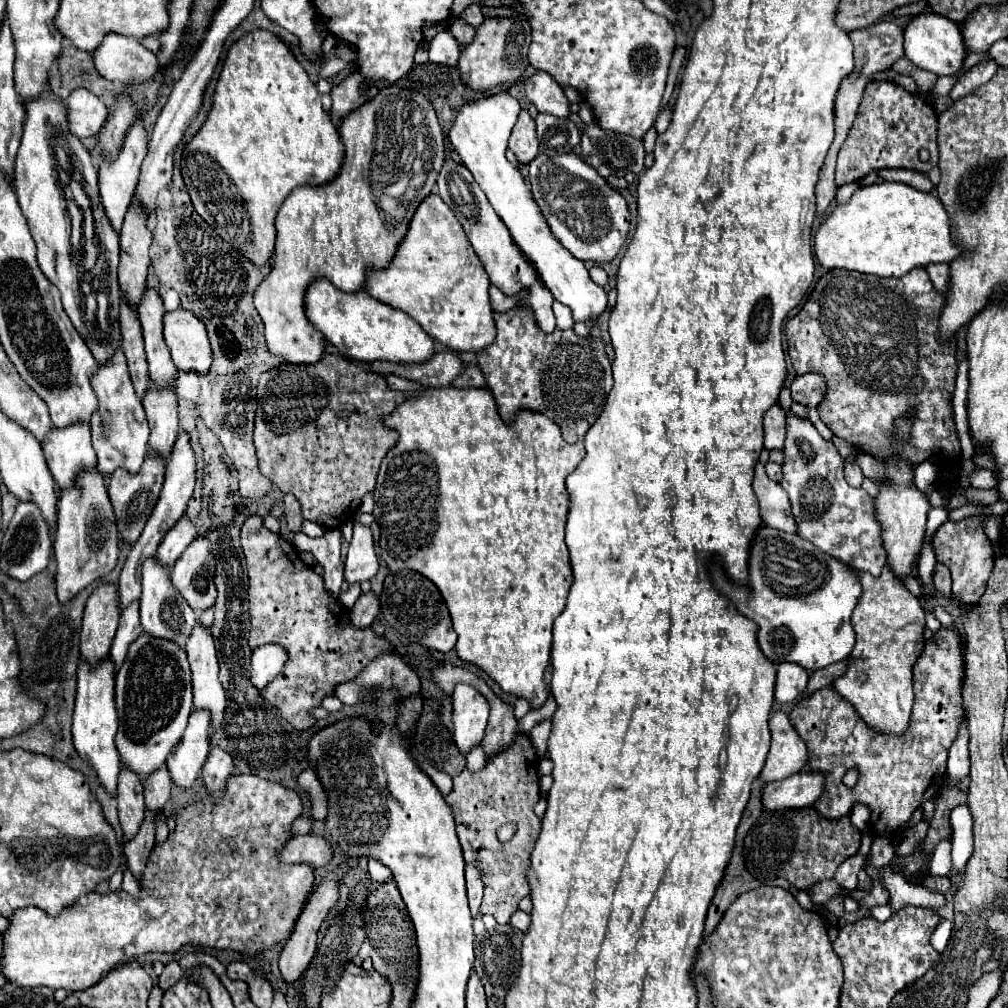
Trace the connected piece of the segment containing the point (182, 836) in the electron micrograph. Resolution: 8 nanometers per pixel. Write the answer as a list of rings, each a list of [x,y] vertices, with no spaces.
[[[235,774],[229,778],[227,782],[227,794],[223,796],[223,800],[219,804],[211,804],[209,798],[203,798],[199,800],[197,804],[191,804],[187,806],[181,814],[179,814],[179,820],[177,820],[177,828],[175,832],[169,834],[167,842],[161,844],[161,846],[155,846],[149,860],[147,860],[147,868],[143,872],[143,880],[139,882],[139,888],[141,888],[141,896],[139,898],[133,898],[129,894],[125,894],[123,890],[119,892],[107,892],[107,894],[101,894],[101,892],[89,892],[85,894],[79,902],[73,902],[71,906],[63,908],[63,912],[59,916],[47,916],[45,912],[41,912],[39,908],[21,908],[19,912],[13,912],[11,918],[9,918],[9,928],[3,932],[3,956],[1,956],[1,974],[7,978],[7,982],[11,984],[17,984],[17,986],[27,986],[27,988],[35,988],[35,986],[47,986],[51,990],[59,990],[59,988],[65,988],[65,990],[85,990],[85,988],[91,988],[93,984],[99,982],[101,974],[115,968],[117,964],[121,962],[127,962],[127,960],[135,960],[139,954],[145,954],[145,952],[175,952],[179,950],[183,944],[199,944],[199,946],[213,946],[213,948],[231,948],[231,950],[237,950],[237,952],[245,952],[249,956],[257,956],[261,950],[269,948],[271,944],[275,942],[281,942],[281,940],[287,940],[293,926],[295,926],[295,920],[307,900],[307,894],[311,892],[313,888],[313,868],[307,866],[307,864],[281,864],[277,858],[275,858],[275,852],[287,842],[289,838],[289,824],[301,814],[301,798],[297,792],[293,790],[287,790],[275,782],[269,782],[269,780],[261,780],[259,776],[249,776],[249,774]]]

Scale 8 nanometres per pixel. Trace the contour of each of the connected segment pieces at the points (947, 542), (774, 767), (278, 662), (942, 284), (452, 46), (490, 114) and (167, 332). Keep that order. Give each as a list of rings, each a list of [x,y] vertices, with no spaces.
[[[969,516],[961,522],[941,524],[935,532],[933,548],[937,562],[945,564],[951,570],[953,596],[963,604],[977,604],[987,588],[987,580],[993,572],[993,558],[995,558],[995,548],[981,528],[981,518]]]
[[[775,710],[769,720],[771,730],[771,750],[767,754],[765,768],[761,770],[759,780],[763,784],[783,780],[791,774],[797,774],[807,764],[807,746],[797,736],[795,728],[789,722],[789,716],[783,710]]]
[[[267,644],[257,648],[251,656],[251,666],[247,674],[251,684],[257,690],[263,690],[279,674],[285,660],[287,660],[287,652],[277,644]]]
[[[929,264],[925,270],[927,270],[927,274],[931,276],[931,282],[933,282],[935,290],[943,294],[943,292],[947,290],[947,284],[949,284],[947,264]]]
[[[449,30],[439,32],[429,44],[429,60],[435,64],[457,66],[459,60],[459,42],[451,36]]]
[[[497,92],[491,96],[483,96],[479,100],[469,100],[461,104],[453,120],[453,126],[449,130],[449,140],[455,152],[461,156],[463,164],[473,174],[475,182],[487,194],[493,210],[507,224],[515,244],[535,264],[543,284],[555,296],[555,300],[571,308],[575,322],[597,320],[607,310],[605,290],[589,278],[587,266],[581,260],[577,260],[569,250],[565,250],[561,242],[551,234],[541,214],[541,208],[533,202],[533,196],[521,172],[515,166],[511,166],[505,158],[507,140],[517,122],[519,110],[521,110],[519,102],[509,92]]]
[[[183,308],[167,312],[163,318],[165,344],[179,370],[207,372],[211,368],[211,346],[207,340],[205,324]]]

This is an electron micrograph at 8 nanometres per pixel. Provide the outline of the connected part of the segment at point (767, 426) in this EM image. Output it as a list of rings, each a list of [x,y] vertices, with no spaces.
[[[775,404],[763,414],[763,432],[765,432],[765,448],[781,450],[785,440],[785,412]]]

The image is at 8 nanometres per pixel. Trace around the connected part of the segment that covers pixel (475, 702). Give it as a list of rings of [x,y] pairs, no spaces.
[[[459,684],[453,692],[453,738],[463,754],[481,744],[489,718],[489,704],[469,684]]]

